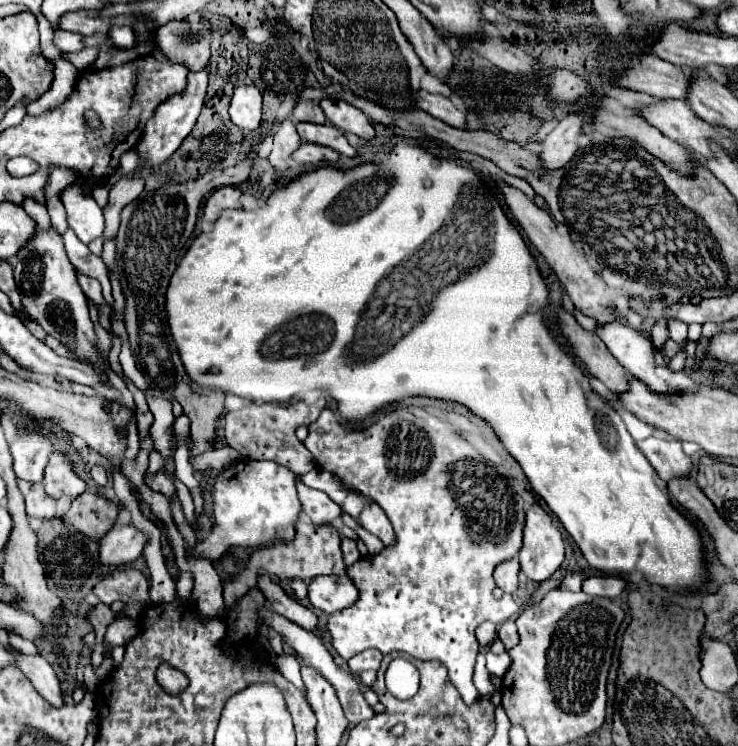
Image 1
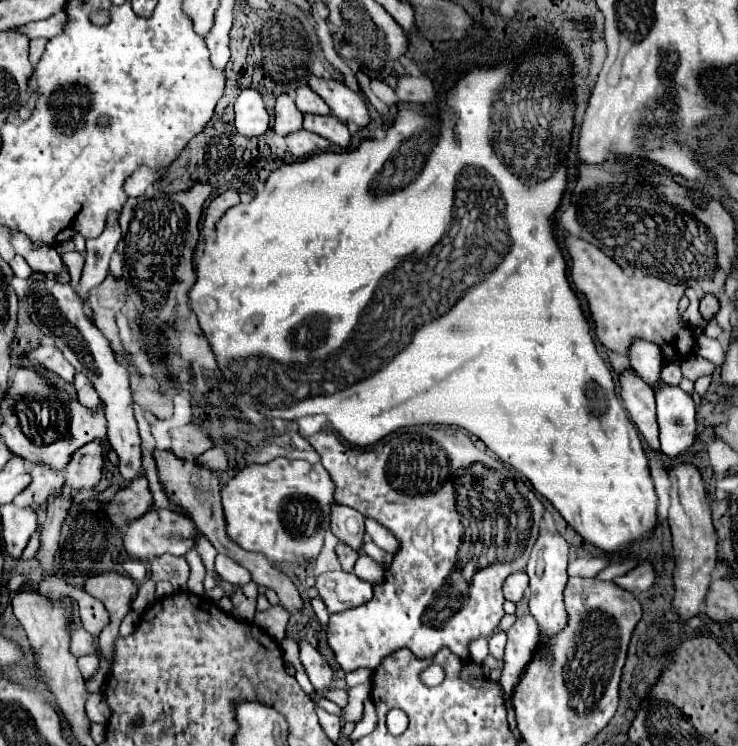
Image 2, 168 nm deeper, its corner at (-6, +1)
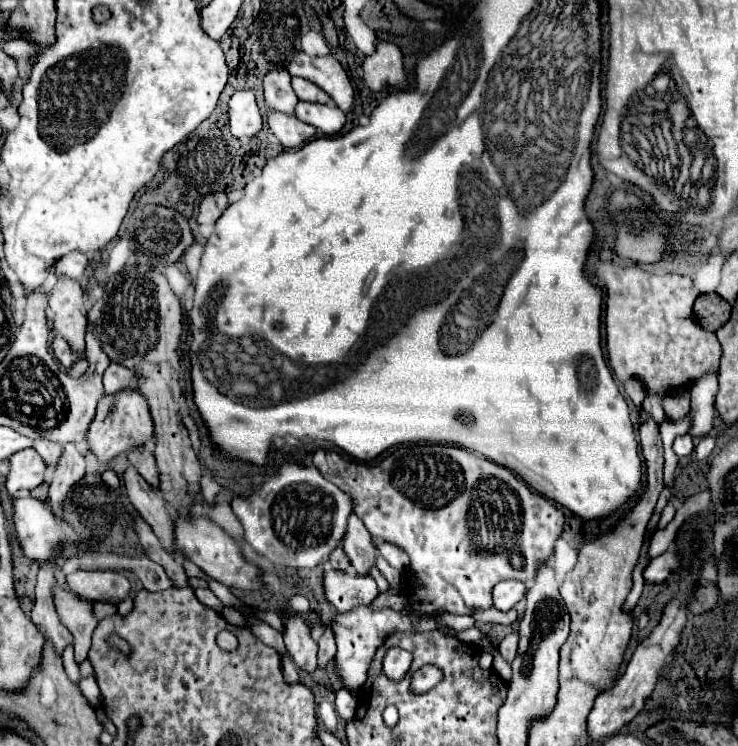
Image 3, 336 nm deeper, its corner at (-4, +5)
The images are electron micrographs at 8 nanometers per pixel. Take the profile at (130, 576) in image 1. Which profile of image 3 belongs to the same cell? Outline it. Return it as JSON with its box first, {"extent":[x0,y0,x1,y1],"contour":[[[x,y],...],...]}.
{"extent":[67,571,129,603],"contour":[[[75,571],[67,575],[67,585],[73,593],[89,601],[121,603],[129,591],[129,579],[121,571]]]}

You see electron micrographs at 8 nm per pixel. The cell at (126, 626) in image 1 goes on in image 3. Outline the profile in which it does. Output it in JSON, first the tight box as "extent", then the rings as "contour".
{"extent":[55,587,97,663],"contour":[[[55,587],[55,605],[63,625],[71,631],[75,639],[75,661],[81,663],[87,657],[87,651],[91,647],[91,633],[97,627],[97,619],[91,613],[91,603],[61,587]]]}

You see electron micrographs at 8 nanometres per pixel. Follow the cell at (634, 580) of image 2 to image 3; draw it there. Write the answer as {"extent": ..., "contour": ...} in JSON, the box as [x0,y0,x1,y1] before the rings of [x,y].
{"extent":[643,551,681,585],"contour":[[[665,551],[663,555],[655,557],[649,561],[649,565],[643,569],[643,579],[645,583],[651,583],[651,585],[659,585],[663,583],[673,571],[677,571],[681,565],[681,559],[675,555],[675,553],[669,553]]]}

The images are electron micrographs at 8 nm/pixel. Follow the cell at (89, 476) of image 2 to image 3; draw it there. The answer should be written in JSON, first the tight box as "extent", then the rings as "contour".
{"extent":[87,391,155,463],"contour":[[[137,391],[105,395],[97,407],[97,417],[89,425],[87,451],[95,455],[99,463],[107,463],[119,453],[129,453],[133,447],[149,447],[149,451],[155,449],[155,427],[147,401]]]}

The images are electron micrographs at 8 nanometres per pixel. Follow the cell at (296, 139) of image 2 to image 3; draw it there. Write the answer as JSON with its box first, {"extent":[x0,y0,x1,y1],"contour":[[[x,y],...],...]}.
{"extent":[269,111,315,149],"contour":[[[269,111],[269,129],[275,133],[275,137],[283,143],[287,149],[297,149],[303,143],[307,143],[311,137],[315,137],[315,127],[299,121],[297,117],[289,117],[277,111]]]}

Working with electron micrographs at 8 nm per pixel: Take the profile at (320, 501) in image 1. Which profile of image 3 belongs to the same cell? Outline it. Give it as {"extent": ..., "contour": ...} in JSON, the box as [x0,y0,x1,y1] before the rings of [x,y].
{"extent":[343,515,377,575],"contour":[[[349,515],[343,549],[345,549],[347,557],[351,559],[351,565],[355,567],[355,571],[359,575],[367,575],[377,553],[375,553],[369,531],[365,531],[365,527],[363,527],[361,519],[357,519],[357,515]]]}

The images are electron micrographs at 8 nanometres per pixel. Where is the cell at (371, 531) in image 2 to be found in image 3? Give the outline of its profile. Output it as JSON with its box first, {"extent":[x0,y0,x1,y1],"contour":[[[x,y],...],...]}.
{"extent":[377,543,409,571],"contour":[[[379,543],[377,549],[379,549],[379,553],[389,561],[391,567],[403,571],[403,569],[409,565],[409,557],[405,555],[405,551],[403,551],[401,547],[397,547],[397,545],[393,545],[393,543]]]}

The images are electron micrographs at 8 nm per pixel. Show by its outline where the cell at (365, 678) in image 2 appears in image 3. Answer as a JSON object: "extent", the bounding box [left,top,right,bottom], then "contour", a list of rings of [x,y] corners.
{"extent":[335,689,357,721],"contour":[[[345,689],[336,693],[335,708],[341,718],[351,721],[357,711],[357,700]]]}

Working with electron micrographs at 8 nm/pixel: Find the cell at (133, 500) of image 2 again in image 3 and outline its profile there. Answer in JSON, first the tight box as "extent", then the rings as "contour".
{"extent":[129,451,159,487],"contour":[[[129,451],[129,463],[133,463],[139,471],[139,475],[153,487],[159,487],[159,473],[157,473],[157,461],[151,451]]]}

